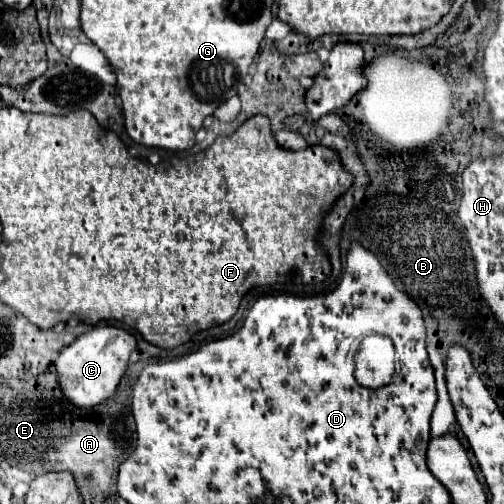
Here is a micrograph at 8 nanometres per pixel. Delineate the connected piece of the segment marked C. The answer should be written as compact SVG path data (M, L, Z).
M94 326L80 334L70 346L66 346L54 362L58 384L64 396L78 408L92 408L116 392L116 386L126 370L128 356L136 348L132 334L118 326Z

